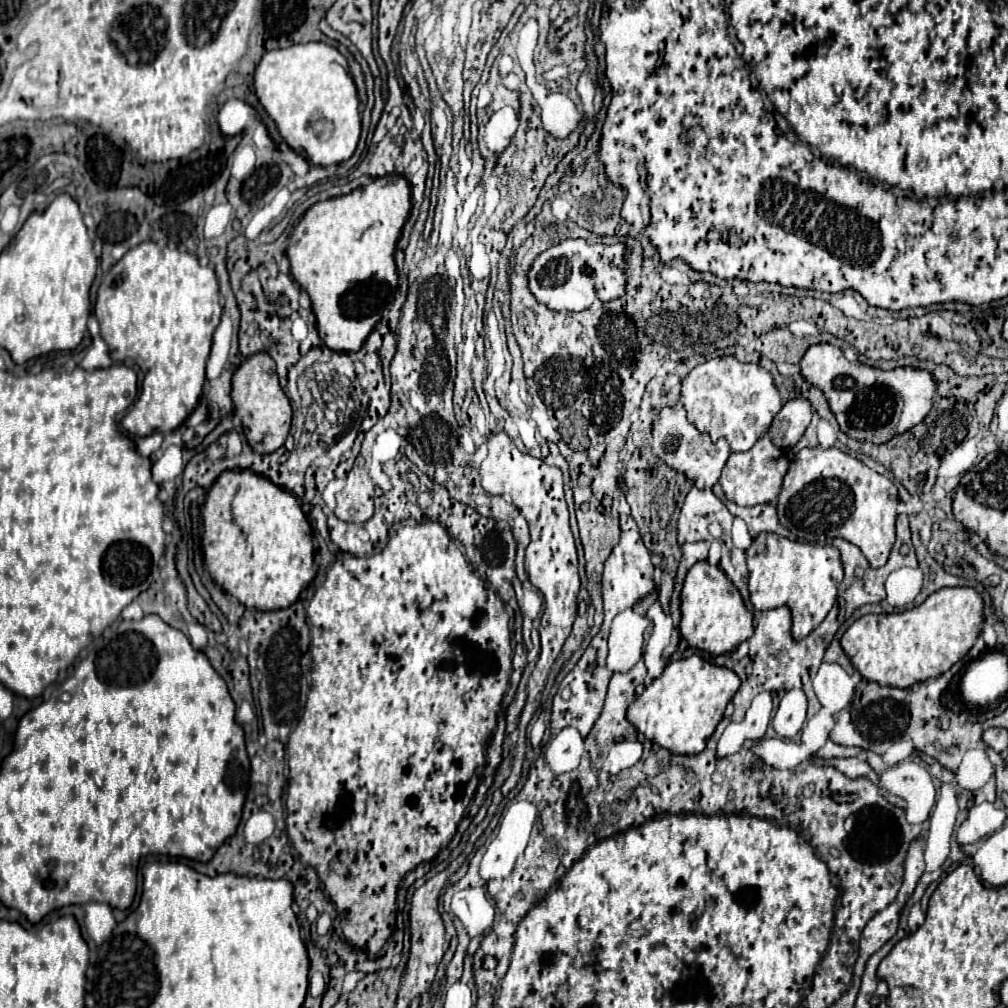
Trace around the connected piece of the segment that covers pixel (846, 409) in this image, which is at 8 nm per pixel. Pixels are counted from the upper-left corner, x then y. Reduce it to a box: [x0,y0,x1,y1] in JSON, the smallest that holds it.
[801,343,937,445]

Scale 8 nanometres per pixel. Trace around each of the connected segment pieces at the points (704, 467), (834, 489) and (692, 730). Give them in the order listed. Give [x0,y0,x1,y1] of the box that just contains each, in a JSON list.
[[653,405,731,489],[777,447,899,569],[627,655,741,755]]

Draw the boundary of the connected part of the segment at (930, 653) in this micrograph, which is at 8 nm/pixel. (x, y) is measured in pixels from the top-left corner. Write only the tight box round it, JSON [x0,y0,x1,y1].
[841,587,983,689]

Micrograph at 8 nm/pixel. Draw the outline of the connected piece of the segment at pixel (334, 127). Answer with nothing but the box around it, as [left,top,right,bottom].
[255,43,361,165]

